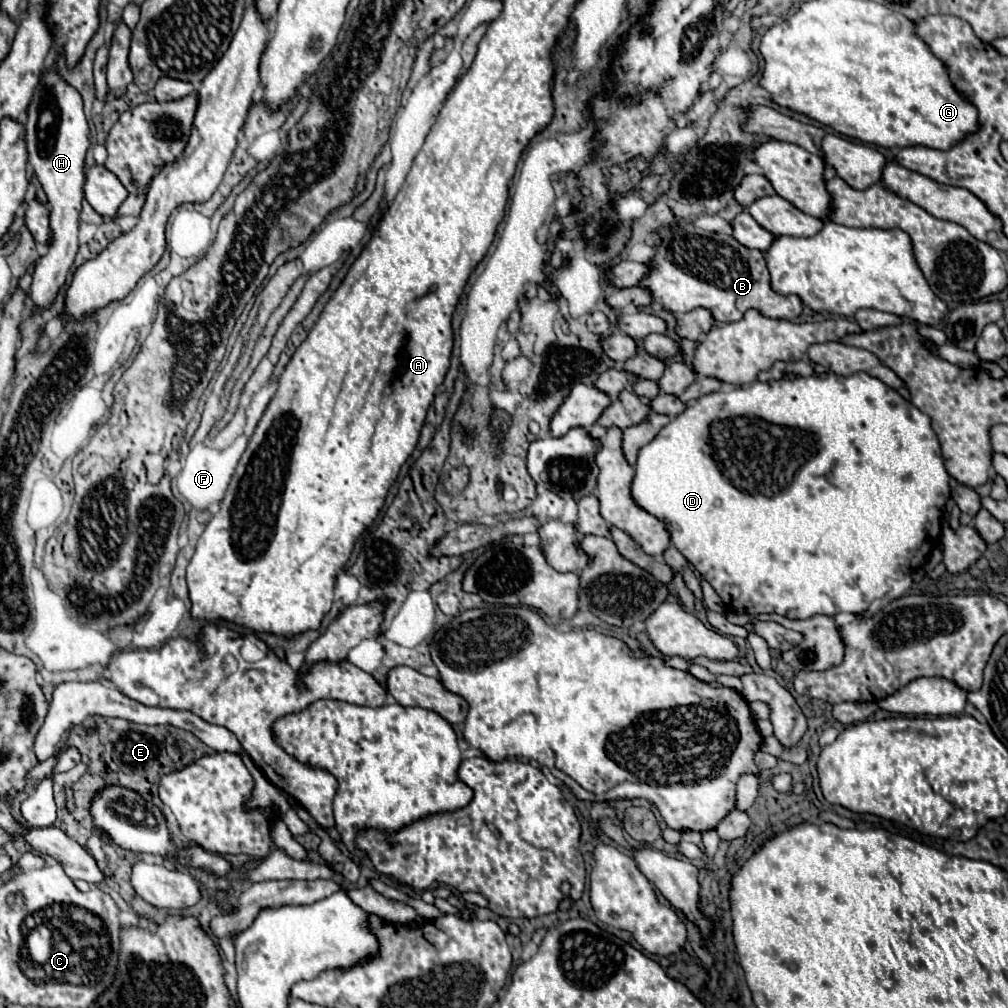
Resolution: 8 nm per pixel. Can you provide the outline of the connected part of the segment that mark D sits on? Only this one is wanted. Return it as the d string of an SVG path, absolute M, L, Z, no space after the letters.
M827 373L767 383L755 381L749 387L737 387L729 393L715 391L711 395L703 395L639 451L631 491L641 509L649 511L667 525L671 543L689 563L693 563L701 577L713 585L727 609L749 615L779 613L789 619L807 619L813 615L835 615L841 611L859 615L891 589L891 581L905 577L925 563L941 535L941 515L949 497L949 475L943 467L931 419L925 413L903 399L895 389L867 373L855 373L849 377Z

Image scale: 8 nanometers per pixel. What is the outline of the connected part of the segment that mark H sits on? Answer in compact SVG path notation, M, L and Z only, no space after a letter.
M49 69L41 75L39 87L35 87L33 99L27 107L27 151L29 163L41 181L49 199L49 245L47 253L37 259L35 271L29 283L29 299L35 309L49 309L65 285L67 273L77 255L77 231L79 231L79 211L83 201L83 161L89 149L89 125L83 113L83 99L79 91L69 85L57 71Z

